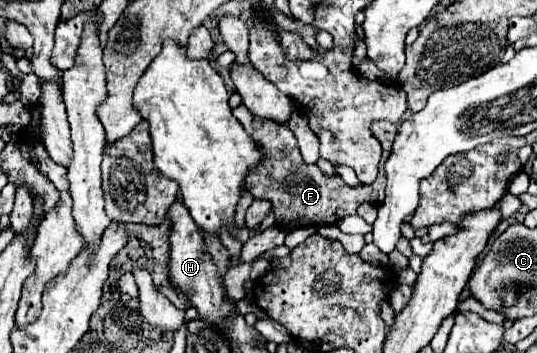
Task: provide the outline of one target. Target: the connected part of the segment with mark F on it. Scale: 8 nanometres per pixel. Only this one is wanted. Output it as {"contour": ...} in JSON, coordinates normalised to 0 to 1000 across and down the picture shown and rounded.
{"contour":[[[449,295],[441,300],[441,340],[449,357],[482,402],[482,414],[493,425],[493,459],[501,470],[516,476],[479,476],[471,499],[464,499],[460,538],[475,561],[497,561],[512,584],[512,618],[516,640],[527,652],[549,652],[561,640],[609,640],[609,635],[628,635],[635,618],[661,606],[669,578],[691,572],[691,578],[709,578],[717,564],[719,493],[715,465],[732,414],[732,391],[739,385],[739,363],[728,346],[698,346],[695,380],[713,416],[709,459],[706,462],[706,493],[695,521],[654,533],[646,527],[631,499],[605,499],[594,470],[572,470],[564,459],[564,442],[553,414],[549,380],[534,357],[516,357],[512,346],[493,346],[490,334],[471,334],[464,312]]]}

